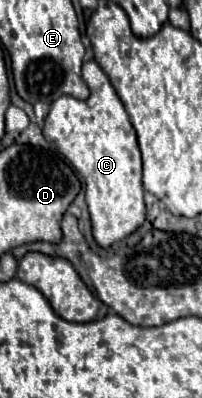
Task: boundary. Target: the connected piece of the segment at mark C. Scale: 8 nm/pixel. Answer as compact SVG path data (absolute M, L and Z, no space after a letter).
M88 61L82 65L82 77L90 87L90 97L86 101L68 95L56 99L46 115L42 133L48 141L56 143L58 151L84 177L92 235L94 241L106 249L132 235L146 221L146 207L142 199L142 159L136 131L106 73L96 61Z

